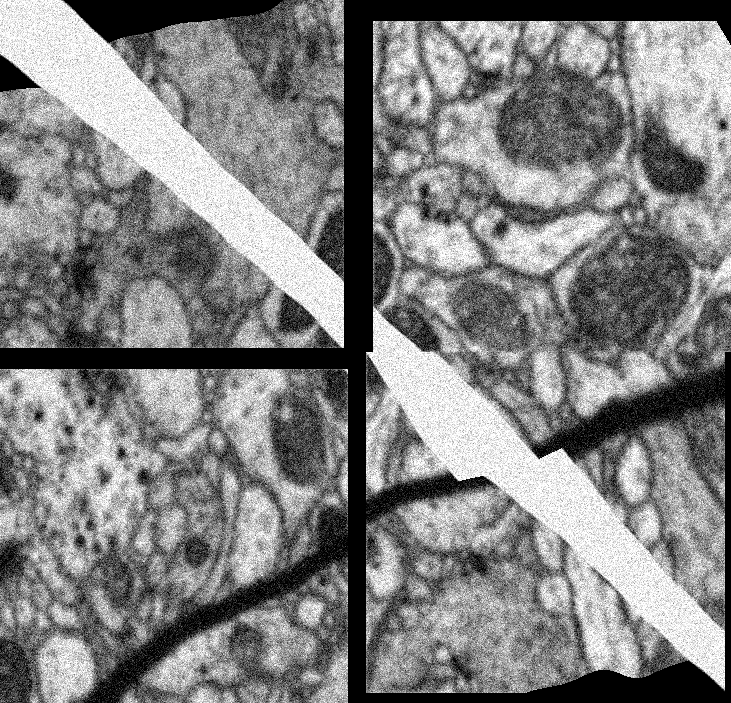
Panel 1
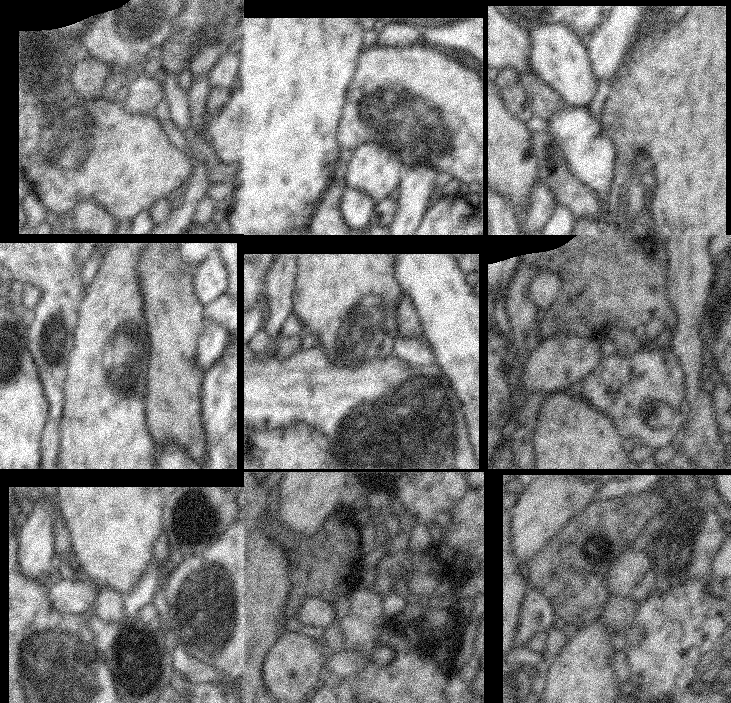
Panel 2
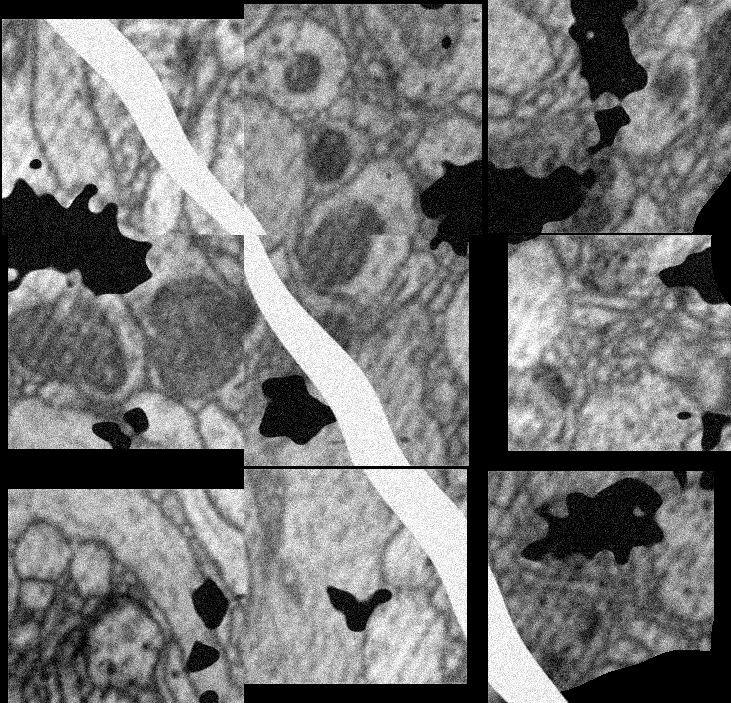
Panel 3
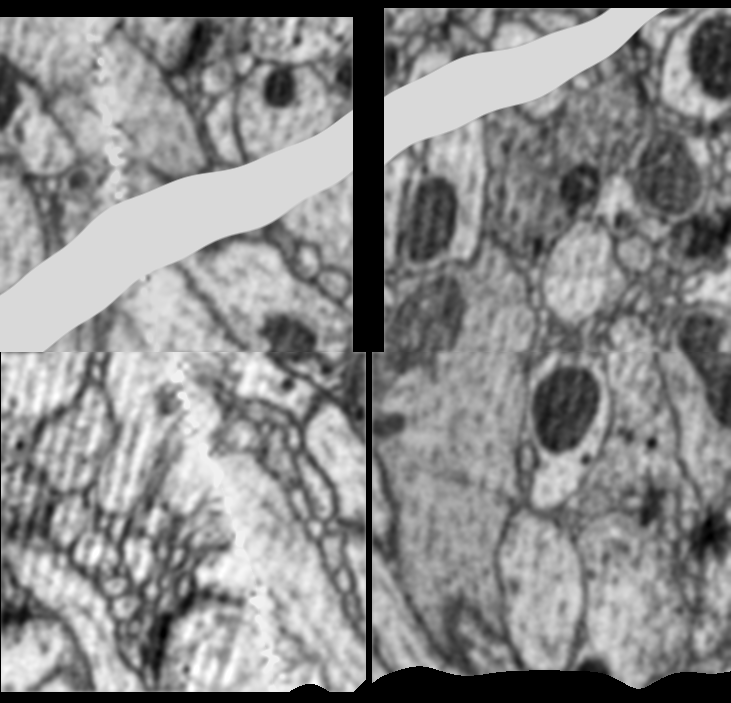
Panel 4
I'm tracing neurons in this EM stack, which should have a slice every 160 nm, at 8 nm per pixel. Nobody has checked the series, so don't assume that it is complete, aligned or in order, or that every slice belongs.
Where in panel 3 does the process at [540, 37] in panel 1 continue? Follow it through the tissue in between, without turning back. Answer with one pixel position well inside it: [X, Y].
[90, 569]

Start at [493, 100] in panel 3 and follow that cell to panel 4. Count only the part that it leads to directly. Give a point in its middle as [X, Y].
[547, 21]

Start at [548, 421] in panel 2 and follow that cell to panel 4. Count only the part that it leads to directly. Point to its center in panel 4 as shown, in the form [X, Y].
[295, 129]

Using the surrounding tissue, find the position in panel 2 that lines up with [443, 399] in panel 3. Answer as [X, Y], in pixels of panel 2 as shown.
[290, 510]

